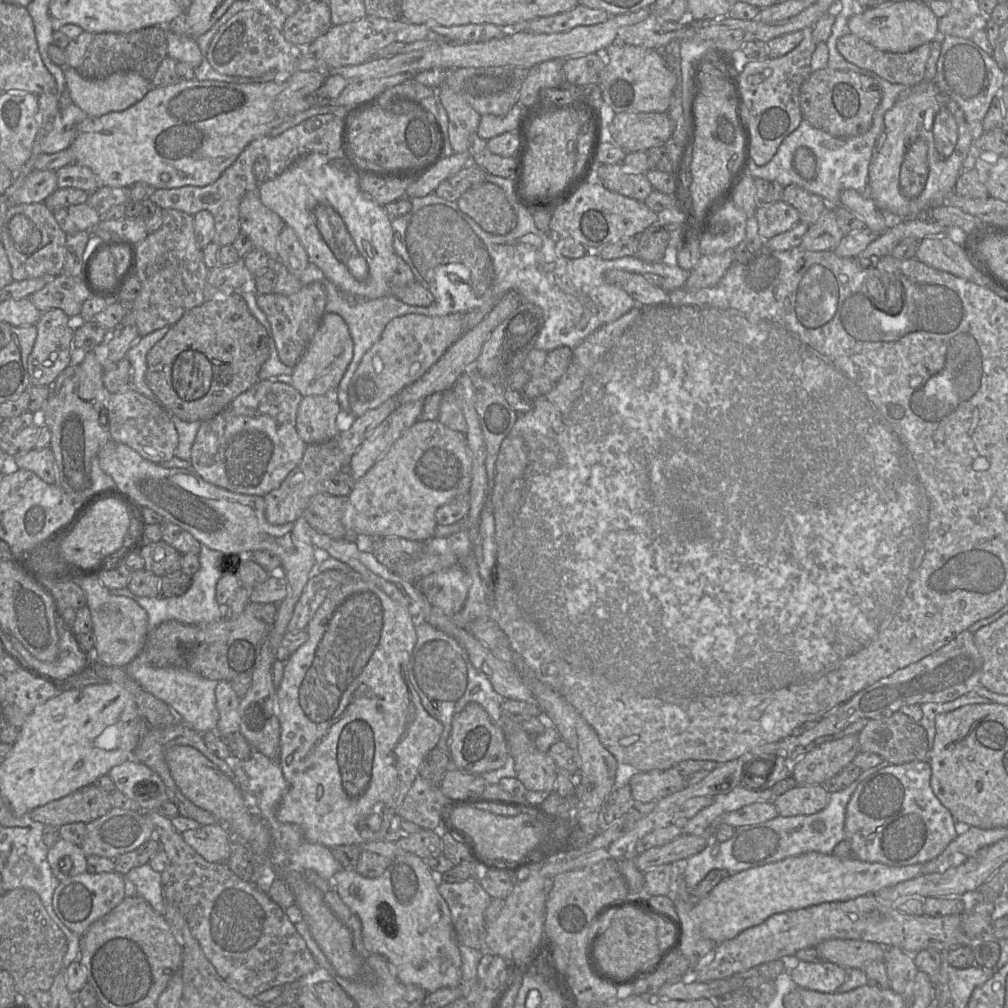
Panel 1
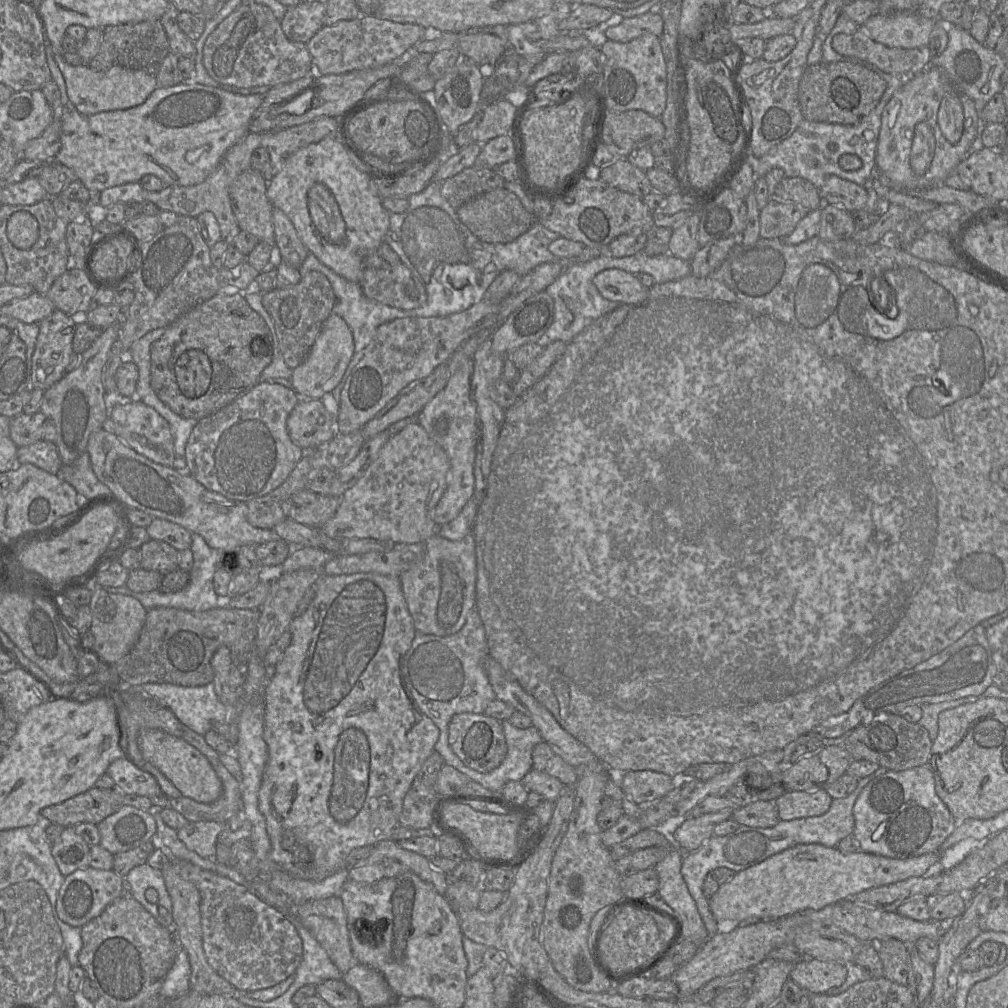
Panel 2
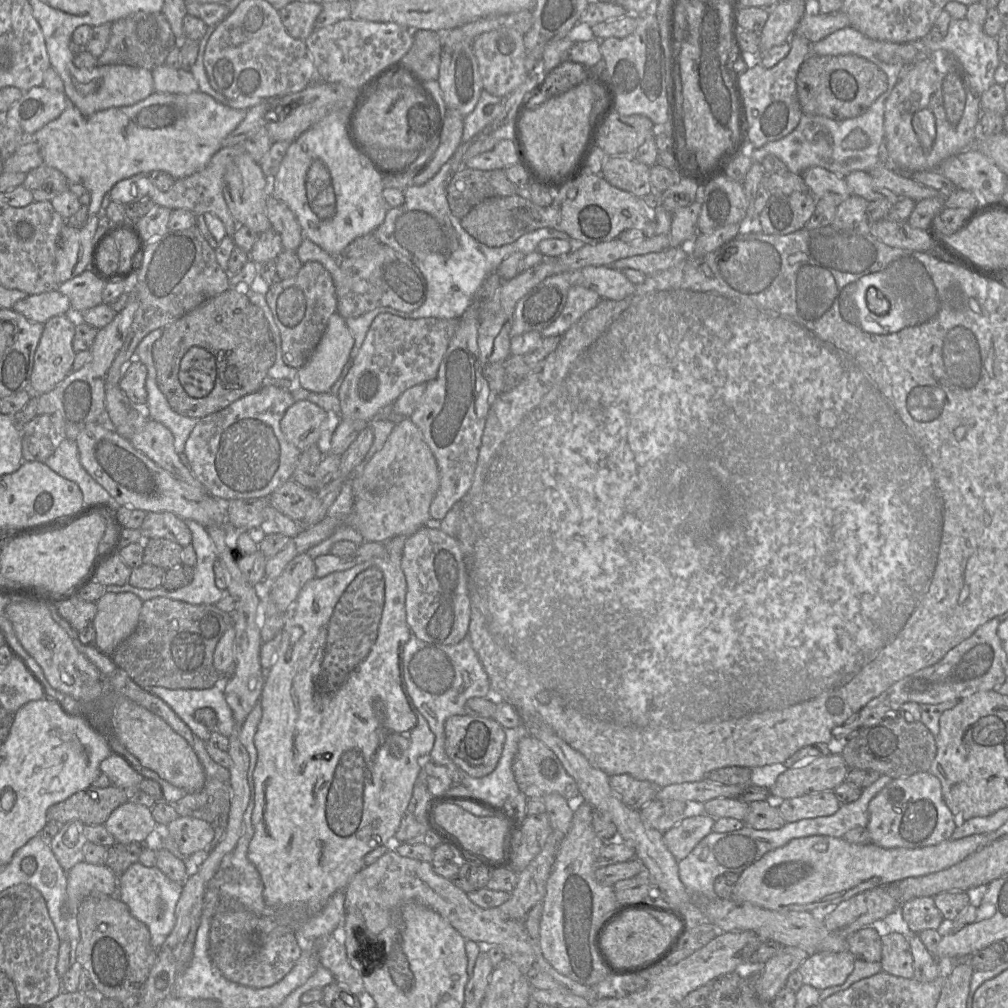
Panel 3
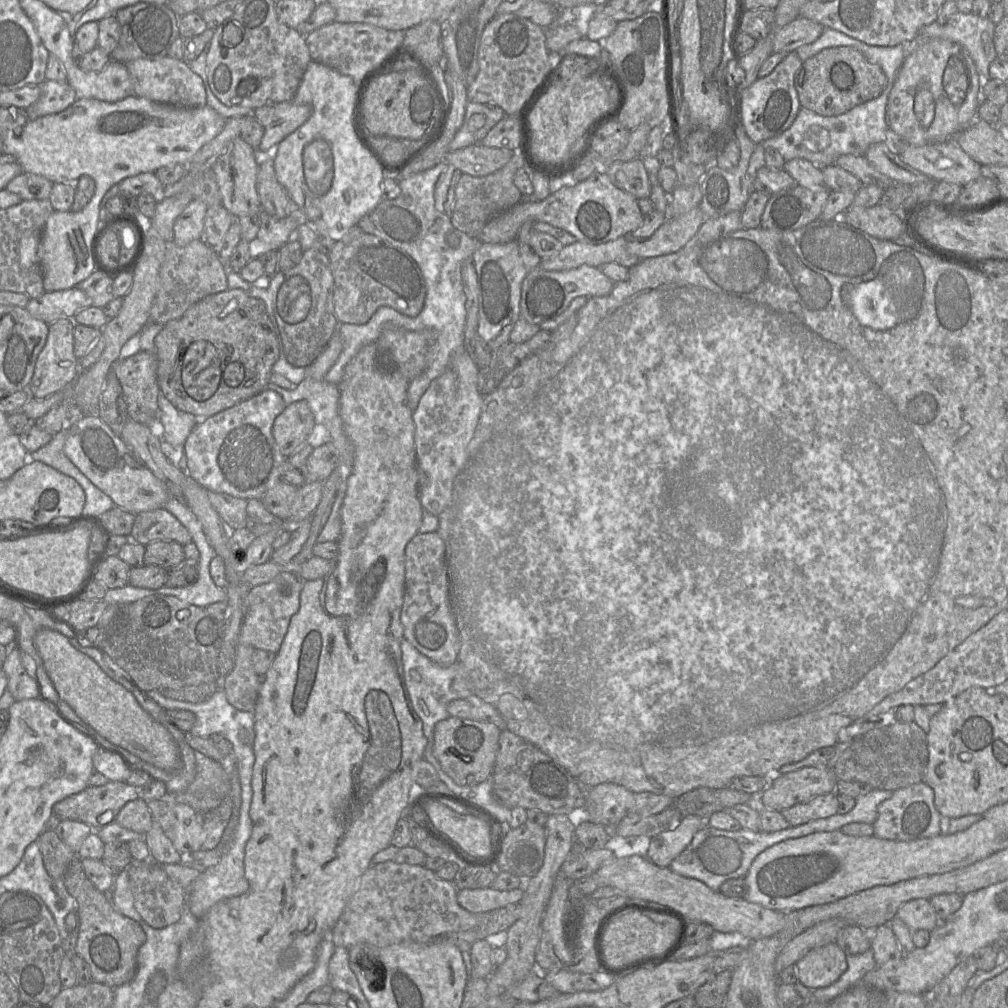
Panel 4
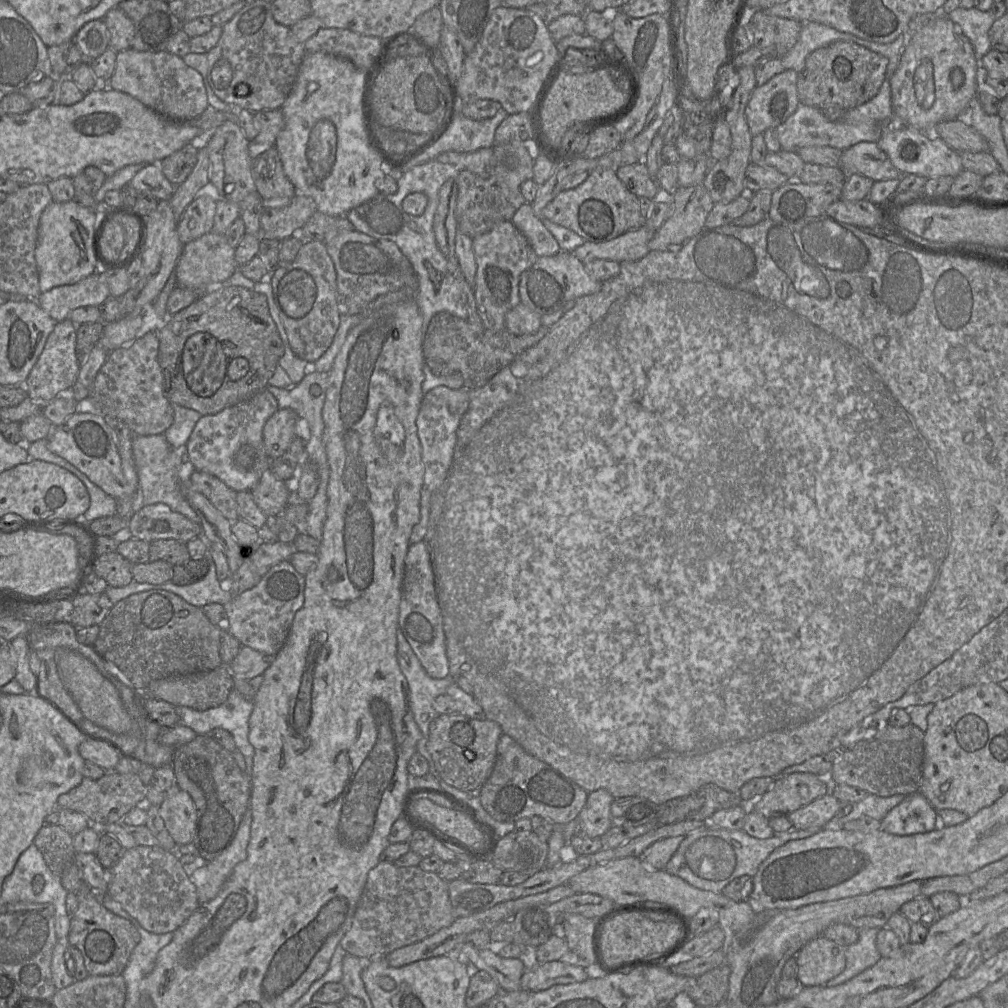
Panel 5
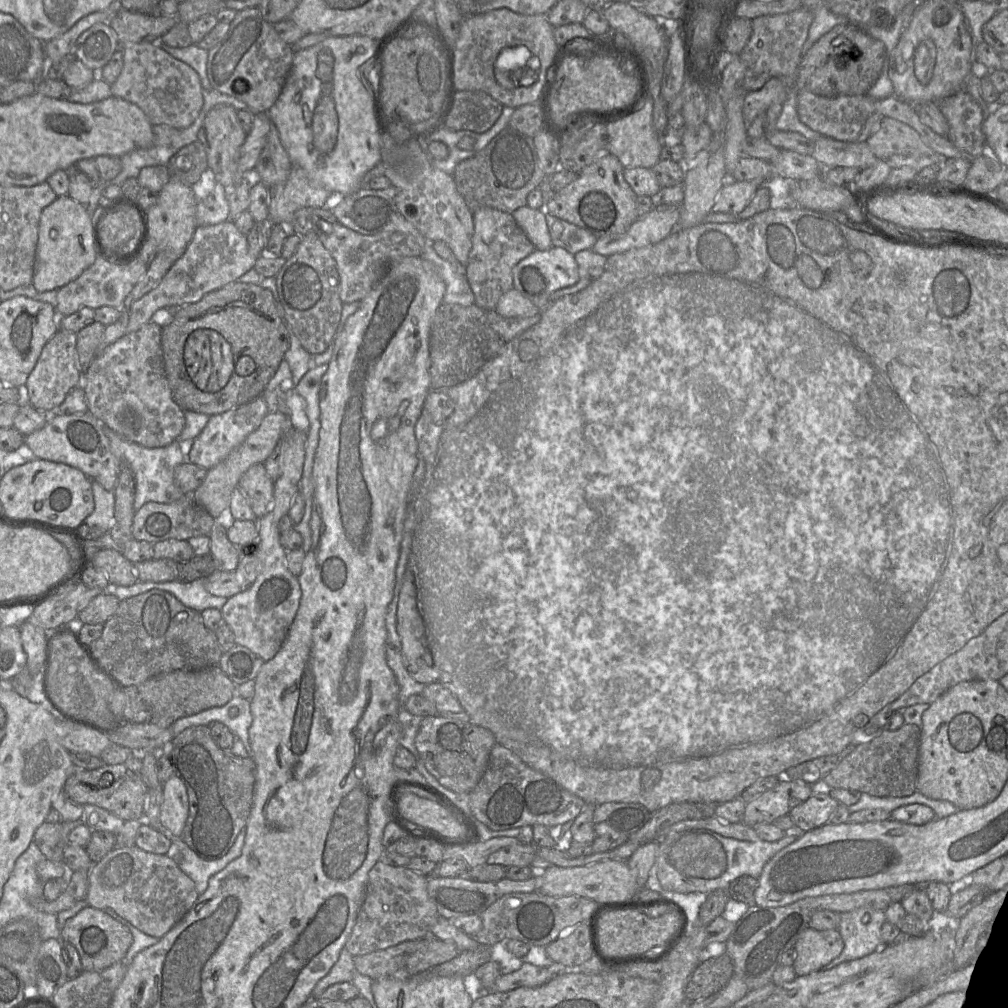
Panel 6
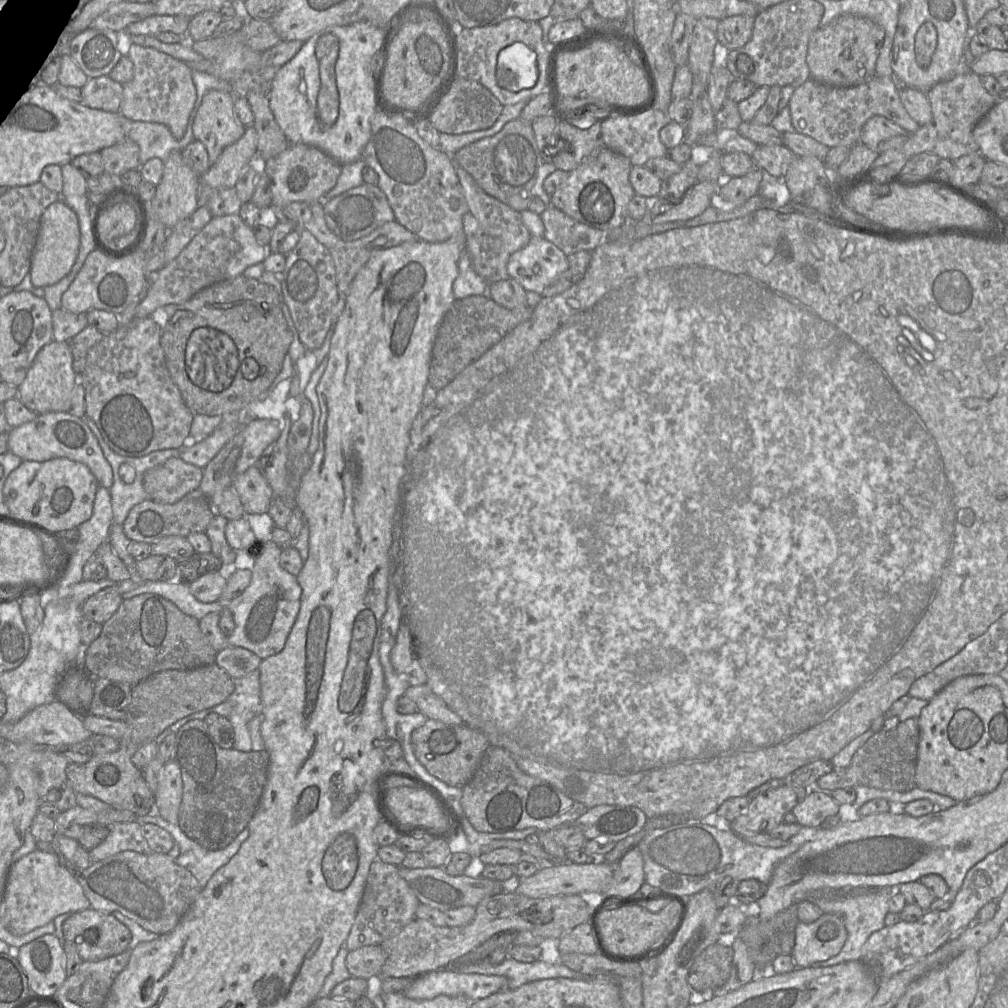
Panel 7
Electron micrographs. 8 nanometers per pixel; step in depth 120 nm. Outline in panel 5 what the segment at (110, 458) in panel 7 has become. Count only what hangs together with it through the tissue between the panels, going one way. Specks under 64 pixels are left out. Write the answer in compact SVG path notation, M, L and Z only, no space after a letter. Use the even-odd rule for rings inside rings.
M163 434L152 435L152 436L134 436L134 435L132 435L131 446L132 446L132 455L133 455L133 459L134 459L134 462L135 462L136 472L137 472L138 481L139 481L139 487L138 487L138 490L137 490L137 493L136 493L136 507L137 506L138 507L144 507L146 505L163 503L163 504L168 505L173 511L183 514L184 516L186 516L187 518L189 518L190 520L192 520L195 523L199 523L198 515L196 514L196 512L193 510L193 508L190 506L189 502L186 499L188 471L190 469L192 469L190 467L189 461L187 460L187 450L186 450L186 461L183 461L182 454L178 454L177 452L172 452L172 451L174 451L174 448L178 448L178 447L170 446L166 437Z

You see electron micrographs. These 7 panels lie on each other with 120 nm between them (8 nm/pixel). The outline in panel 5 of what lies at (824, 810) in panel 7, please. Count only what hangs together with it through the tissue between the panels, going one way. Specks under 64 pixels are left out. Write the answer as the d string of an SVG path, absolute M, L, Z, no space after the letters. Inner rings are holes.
M824 795L810 804L792 812L787 818L794 829L804 830L811 827L823 827L835 819L839 803L834 796Z

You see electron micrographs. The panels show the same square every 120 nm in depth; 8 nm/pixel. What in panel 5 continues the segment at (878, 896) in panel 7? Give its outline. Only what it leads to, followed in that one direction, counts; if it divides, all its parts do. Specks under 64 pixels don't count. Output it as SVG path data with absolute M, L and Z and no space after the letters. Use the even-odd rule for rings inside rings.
M859 928L856 943L845 947L846 966L842 973L829 980L825 986L838 986L875 965L881 958L876 946L879 929Z

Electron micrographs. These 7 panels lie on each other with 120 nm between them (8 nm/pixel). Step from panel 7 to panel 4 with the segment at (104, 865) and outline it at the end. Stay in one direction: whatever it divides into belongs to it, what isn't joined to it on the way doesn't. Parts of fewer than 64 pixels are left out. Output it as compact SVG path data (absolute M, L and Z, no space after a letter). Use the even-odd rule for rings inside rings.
M133 861L126 867L129 873L129 884L133 894L134 906L143 920L155 929L162 929L179 921L181 918L183 906L186 902L186 892L181 885L172 880L163 870L162 864L154 862Z

